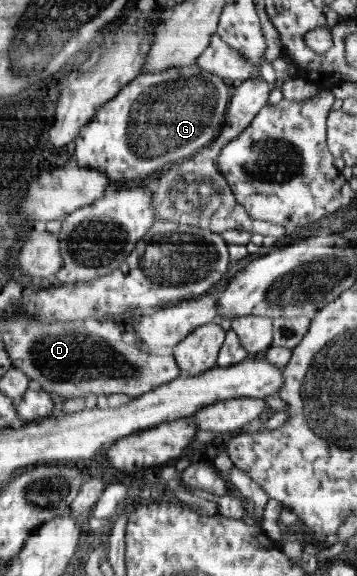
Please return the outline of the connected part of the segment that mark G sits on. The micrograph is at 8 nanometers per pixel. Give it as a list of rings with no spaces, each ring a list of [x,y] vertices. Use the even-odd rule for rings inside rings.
[[[198,62],[184,68],[172,68],[156,75],[139,75],[128,87],[122,88],[116,98],[97,111],[93,121],[81,128],[74,140],[73,162],[80,168],[94,168],[105,173],[115,183],[147,177],[174,162],[196,155],[218,134],[226,114],[230,92],[222,78],[202,68]]]

